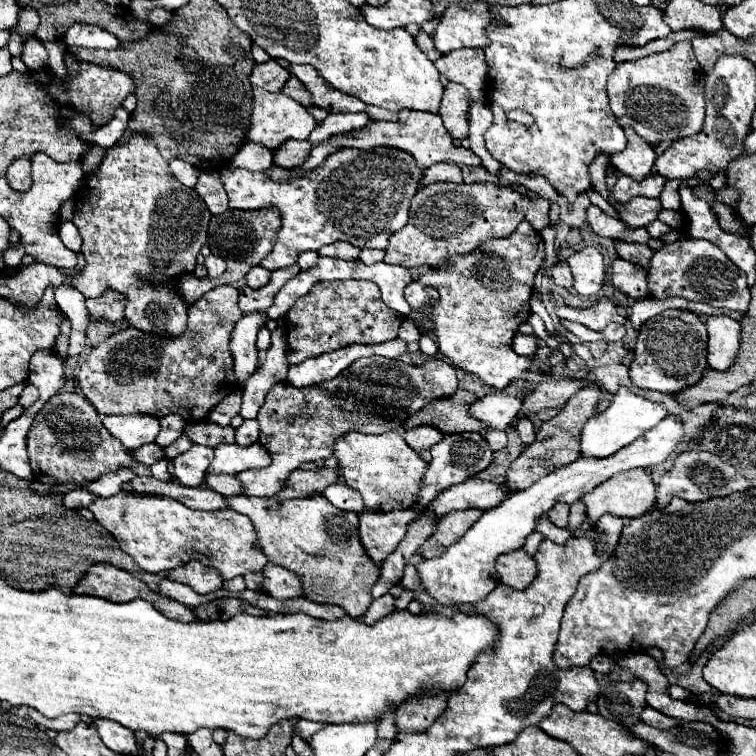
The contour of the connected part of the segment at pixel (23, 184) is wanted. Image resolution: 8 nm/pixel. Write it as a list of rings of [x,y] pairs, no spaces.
[[[28,157],[24,159],[16,159],[10,167],[8,167],[8,173],[6,173],[6,179],[8,179],[8,185],[12,185],[14,191],[28,191],[30,185],[32,185],[32,177],[30,177],[30,165],[32,161]]]

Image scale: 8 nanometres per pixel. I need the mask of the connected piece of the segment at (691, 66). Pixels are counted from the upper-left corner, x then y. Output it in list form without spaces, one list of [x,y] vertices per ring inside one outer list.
[[[678,41],[668,51],[616,65],[608,77],[608,97],[620,127],[630,125],[650,145],[678,141],[702,129],[704,69],[700,69],[690,41]]]

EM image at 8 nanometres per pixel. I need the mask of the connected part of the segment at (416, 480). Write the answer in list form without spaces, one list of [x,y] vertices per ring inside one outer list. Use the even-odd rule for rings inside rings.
[[[396,431],[384,435],[348,433],[336,441],[334,457],[338,459],[344,483],[362,495],[364,509],[368,511],[396,511],[410,509],[420,493],[428,463],[408,447],[404,437]]]

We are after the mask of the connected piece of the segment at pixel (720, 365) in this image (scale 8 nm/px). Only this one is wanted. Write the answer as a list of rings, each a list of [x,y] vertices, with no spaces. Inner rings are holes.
[[[700,315],[708,329],[708,365],[726,371],[738,353],[740,321],[728,315]]]

